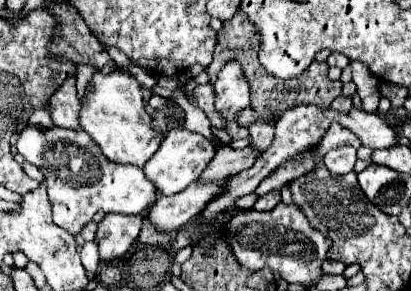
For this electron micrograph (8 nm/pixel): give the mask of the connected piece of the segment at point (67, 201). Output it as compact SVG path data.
M30 125L20 133L16 149L28 163L34 163L42 173L46 173L54 223L72 235L80 233L80 227L88 223L96 211L138 215L144 213L158 197L154 183L146 179L142 169L106 159L84 131L54 127L40 133L36 125Z

